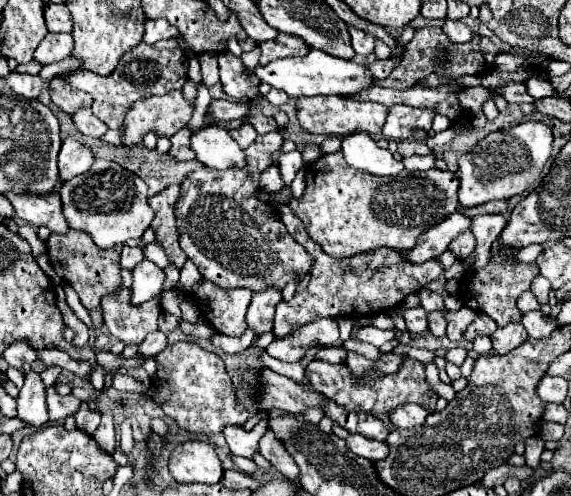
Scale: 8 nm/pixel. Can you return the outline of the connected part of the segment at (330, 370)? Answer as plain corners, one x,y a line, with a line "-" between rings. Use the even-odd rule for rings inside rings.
407,355
403,357
399,371
391,373
391,375
367,375
365,379
355,379
355,375
351,375
347,363
331,365
325,361
311,361
307,365
305,375
307,375
309,387
313,391
327,395
329,399
343,405
349,411
365,411
371,415
391,415
395,411
395,407
399,407
399,405
417,403
431,413
431,411
435,411
435,403
437,403
437,395
429,389
427,381
425,381
425,365
419,361
413,361

